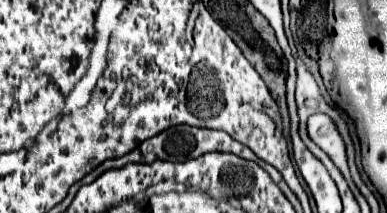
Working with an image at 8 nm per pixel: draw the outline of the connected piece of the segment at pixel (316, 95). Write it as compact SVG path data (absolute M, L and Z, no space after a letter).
M302 59L296 61L296 71L298 71L296 103L298 103L300 121L308 123L308 117L314 115L314 113L328 113L328 115L334 115L334 117L340 115L338 109L330 107L330 105L324 101L318 85L316 85L316 81L314 81L314 77L312 77L312 73L308 71L308 67L306 67L306 63L304 63Z

